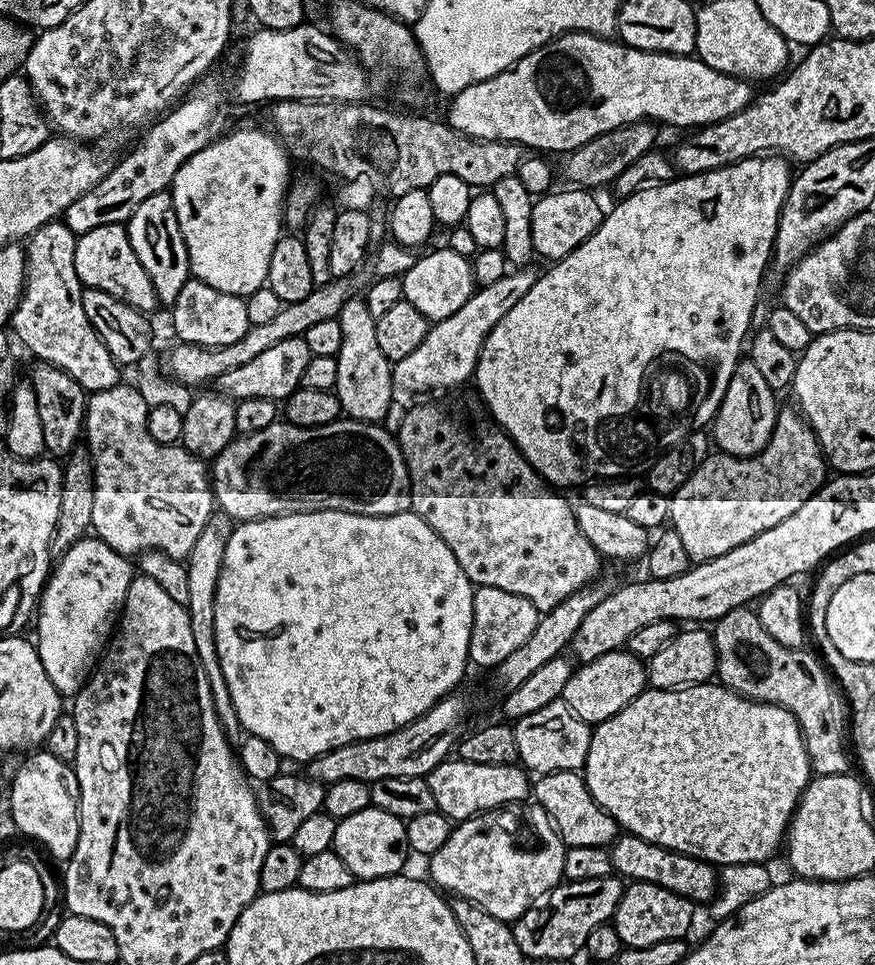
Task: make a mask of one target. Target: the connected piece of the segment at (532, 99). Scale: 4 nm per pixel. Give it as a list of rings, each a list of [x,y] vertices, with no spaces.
[[[565,32],[564,35],[549,40],[541,48],[536,48],[530,54],[526,54],[517,64],[513,64],[508,71],[500,72],[497,76],[491,76],[477,84],[466,86],[466,90],[462,90],[457,96],[451,97],[449,104],[452,105],[448,108],[446,122],[454,130],[472,136],[476,140],[512,140],[515,144],[523,144],[525,149],[528,150],[539,150],[544,154],[552,154],[548,152],[567,154],[575,148],[581,148],[586,142],[590,142],[590,138],[598,138],[598,134],[613,132],[615,128],[621,128],[623,124],[637,124],[639,120],[659,122],[661,125],[663,125],[662,123],[673,124],[676,128],[688,128],[684,130],[692,130],[697,126],[706,124],[717,124],[719,120],[725,120],[727,116],[738,114],[738,110],[745,108],[754,99],[752,88],[753,85],[749,81],[741,80],[738,76],[722,74],[718,70],[703,64],[695,55],[671,56],[665,52],[647,52],[646,50],[629,48],[623,42],[595,36],[589,32]]]

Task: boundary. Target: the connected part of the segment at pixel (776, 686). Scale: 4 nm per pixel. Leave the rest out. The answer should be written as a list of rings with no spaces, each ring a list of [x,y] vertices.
[[[748,606],[730,610],[730,614],[715,621],[711,634],[716,644],[719,683],[747,700],[763,700],[765,704],[785,708],[798,722],[813,773],[816,776],[845,775],[849,771],[848,760],[850,764],[850,724],[838,716],[838,688],[827,667],[808,650],[787,648],[774,642],[760,625],[759,615]]]

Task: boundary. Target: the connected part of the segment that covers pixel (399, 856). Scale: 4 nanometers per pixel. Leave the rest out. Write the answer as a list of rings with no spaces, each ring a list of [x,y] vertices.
[[[367,808],[362,814],[350,814],[350,818],[336,825],[332,848],[350,866],[357,881],[377,880],[387,876],[398,876],[405,871],[404,863],[410,857],[405,821],[394,814],[386,814],[381,808]]]

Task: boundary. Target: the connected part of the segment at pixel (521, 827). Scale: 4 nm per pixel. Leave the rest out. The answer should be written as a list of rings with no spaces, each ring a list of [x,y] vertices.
[[[517,802],[502,808],[491,808],[489,812],[479,812],[468,820],[459,821],[453,827],[450,838],[446,838],[442,850],[435,852],[427,864],[428,872],[432,875],[431,883],[437,889],[482,906],[482,910],[486,910],[486,914],[494,914],[494,918],[515,922],[535,901],[547,896],[551,888],[564,880],[565,851],[565,842],[552,825],[546,810],[535,802]]]

